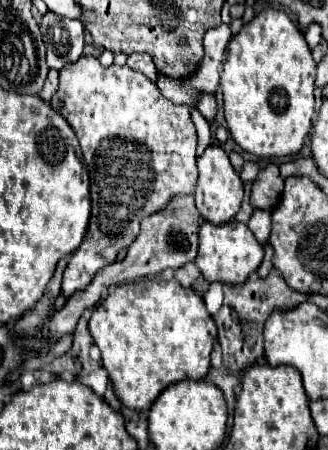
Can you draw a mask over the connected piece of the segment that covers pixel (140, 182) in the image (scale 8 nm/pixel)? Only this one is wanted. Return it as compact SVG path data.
M81 56L77 62L59 70L59 88L51 98L51 108L57 110L73 128L79 138L83 160L89 166L91 176L91 220L81 246L71 254L71 260L63 272L61 294L73 296L77 290L85 290L93 276L115 262L119 248L127 248L135 242L141 230L141 220L165 210L173 196L193 194L197 182L197 130L191 122L189 110L171 106L159 92L157 84L145 74L129 66L101 66L93 56Z

